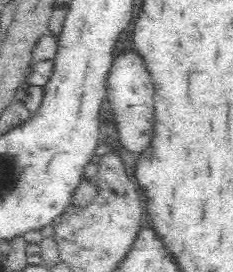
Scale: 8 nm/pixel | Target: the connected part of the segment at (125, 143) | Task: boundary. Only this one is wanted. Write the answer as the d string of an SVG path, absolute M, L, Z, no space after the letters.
M129 52L116 58L106 78L106 99L110 102L114 121L116 122L115 137L117 142L131 154L145 152L154 137L155 115L153 114L153 82L147 74L143 62L136 53Z

